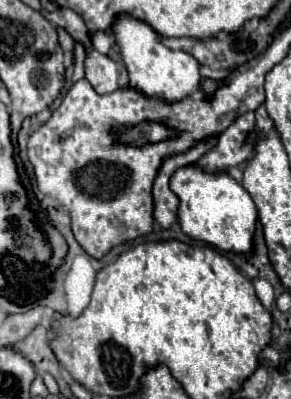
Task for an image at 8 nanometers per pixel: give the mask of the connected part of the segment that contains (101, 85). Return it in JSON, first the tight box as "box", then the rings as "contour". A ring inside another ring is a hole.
{"box":[85,48,129,94],"contour":[[[87,48],[85,58],[85,78],[97,94],[109,94],[117,88],[128,86],[129,77],[125,66],[113,62],[111,58]]]}

